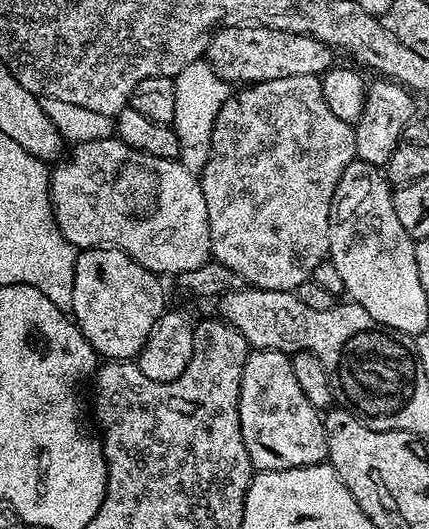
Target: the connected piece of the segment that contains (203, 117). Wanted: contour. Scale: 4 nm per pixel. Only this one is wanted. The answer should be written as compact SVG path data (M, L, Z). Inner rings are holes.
M206 59L195 60L185 66L185 70L181 70L173 79L177 95L171 127L174 128L179 143L178 161L185 166L185 170L199 174L211 153L211 135L217 114L227 97L232 95L233 88L213 71Z

